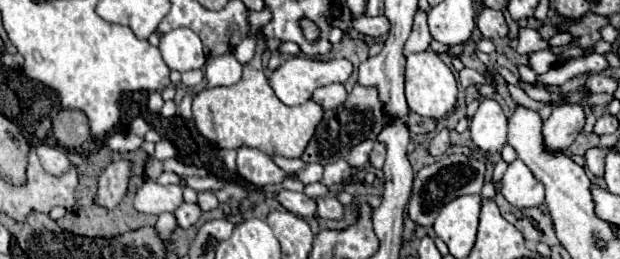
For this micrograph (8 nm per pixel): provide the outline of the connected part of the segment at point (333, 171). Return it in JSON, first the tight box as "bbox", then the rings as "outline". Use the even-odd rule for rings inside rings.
{"bbox":[322,159,352,187],"outline":[[[340,159],[340,161],[330,163],[330,165],[326,165],[326,167],[324,167],[322,185],[330,187],[330,185],[334,185],[334,183],[344,181],[344,179],[346,179],[346,177],[350,177],[350,175],[352,175],[352,167],[350,167],[344,159]]]}

